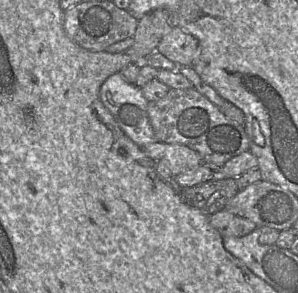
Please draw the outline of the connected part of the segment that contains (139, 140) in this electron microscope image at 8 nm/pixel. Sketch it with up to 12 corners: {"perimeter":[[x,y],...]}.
{"perimeter":[[118,72],[100,100],[135,144],[156,142],[141,87]]}

